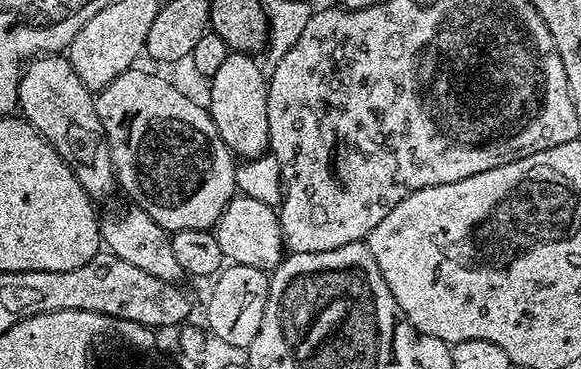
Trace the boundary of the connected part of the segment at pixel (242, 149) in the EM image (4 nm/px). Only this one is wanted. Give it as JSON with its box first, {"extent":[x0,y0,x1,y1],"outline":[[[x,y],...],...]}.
{"extent":[209,52,269,159],"outline":[[[229,52],[221,68],[209,80],[211,102],[209,109],[221,140],[231,149],[232,155],[240,159],[259,158],[268,153],[269,112],[267,111],[268,75],[254,62],[247,52]]]}

